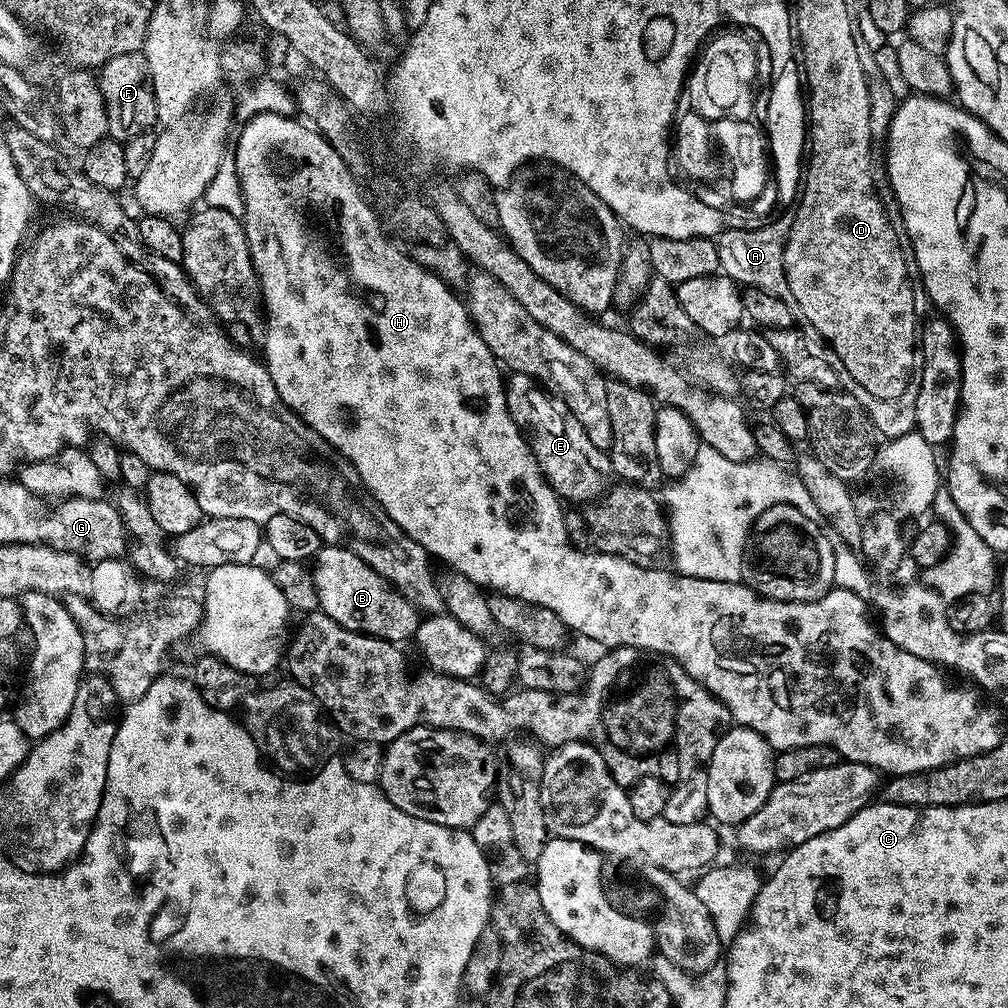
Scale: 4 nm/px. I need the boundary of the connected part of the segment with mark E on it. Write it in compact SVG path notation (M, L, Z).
M512 372L507 377L504 393L506 394L506 406L510 410L510 418L514 418L514 422L524 433L524 437L528 440L528 449L534 454L542 474L548 480L548 485L555 490L561 501L573 500L571 502L573 505L584 506L591 501L599 500L612 487L614 473L611 455L598 450L598 446L594 446L594 442L590 442L586 430L582 430L582 422L578 422L578 418L574 418L572 411L561 402L559 396L549 394L539 380L521 372Z

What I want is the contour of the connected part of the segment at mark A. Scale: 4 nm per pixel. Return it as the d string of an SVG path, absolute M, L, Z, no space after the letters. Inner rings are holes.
M786 214L786 216L780 216L777 218L777 220L769 219L767 222L769 224L764 224L761 226L761 228L732 228L732 226L725 227L724 231L720 233L718 239L716 240L716 249L718 250L718 258L720 259L720 272L723 273L723 275L729 276L732 280L736 281L737 285L743 286L744 288L757 288L758 290L766 290L766 294L770 294L774 298L778 298L782 302L786 302L786 306L790 306L791 308L796 308L796 299L794 298L794 294L790 294L790 286L786 282L786 270L784 269L784 251L786 250L786 242L788 241L788 235L790 234L790 230L792 229L792 216Z

